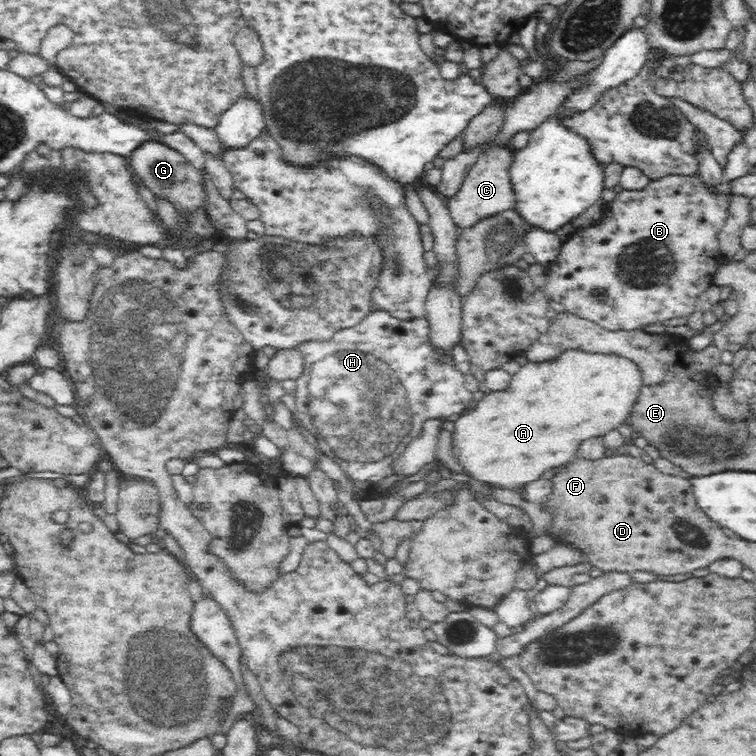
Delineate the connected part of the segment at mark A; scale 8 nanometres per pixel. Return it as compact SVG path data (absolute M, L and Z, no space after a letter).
M568 350L554 362L529 362L521 366L519 370L511 376L511 381L506 390L486 393L474 407L474 410L461 414L454 421L454 432L451 433L452 456L456 462L468 472L472 479L481 480L493 488L519 491L530 482L540 480L542 474L546 474L552 468L560 468L570 463L573 456L576 456L578 447L587 438L604 436L609 430L614 430L621 425L630 412L631 406L638 399L638 392L641 384L641 372L638 367L625 358L615 356L604 356L603 354L590 354L579 350Z

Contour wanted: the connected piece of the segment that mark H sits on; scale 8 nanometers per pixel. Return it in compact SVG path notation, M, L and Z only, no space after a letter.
M377 309L374 312L370 312L365 320L354 326L353 328L346 328L343 331L339 331L333 337L327 341L313 341L308 340L301 342L296 346L297 351L302 357L302 370L309 373L308 380L308 405L306 402L302 406L298 406L298 401L294 402L294 406L297 406L297 418L305 426L311 434L317 439L317 444L321 448L322 452L326 456L329 456L340 465L346 471L348 477L356 479L360 482L377 483L388 475L393 474L391 472L391 464L393 460L399 455L407 442L413 436L418 436L420 430L422 430L422 424L428 420L428 418L436 417L445 419L452 416L452 414L462 413L465 408L468 408L470 402L472 402L473 393L466 389L464 384L464 374L454 367L454 362L450 358L441 358L441 365L438 363L438 351L430 346L429 343L429 329L428 321L425 317L419 318L418 321L413 322L401 322L398 318L394 318L389 312Z

